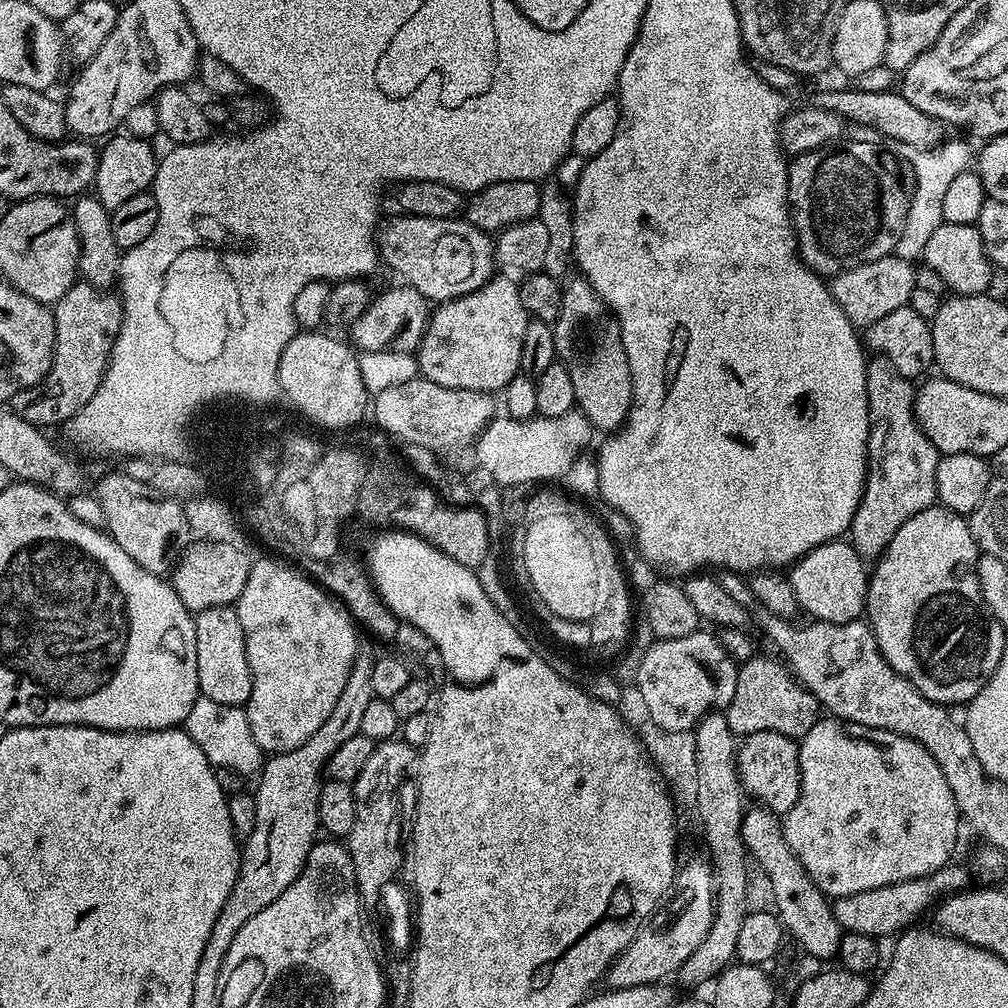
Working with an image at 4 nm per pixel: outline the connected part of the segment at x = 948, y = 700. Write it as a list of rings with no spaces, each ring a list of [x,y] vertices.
[[[933,506],[914,514],[914,518],[906,521],[902,530],[898,530],[898,534],[894,534],[894,538],[890,538],[886,550],[875,561],[876,569],[873,567],[870,572],[866,620],[872,629],[874,638],[890,667],[907,678],[927,700],[932,700],[936,704],[945,706],[953,706],[952,704],[967,705],[968,701],[973,700],[978,694],[978,690],[982,690],[982,686],[986,686],[986,682],[992,677],[998,662],[1002,658],[1002,650],[1006,647],[1006,640],[1004,640],[1006,629],[996,621],[994,614],[988,609],[982,598],[982,590],[978,582],[978,570],[976,569],[981,555],[980,549],[976,546],[976,540],[972,536],[969,521],[961,513],[951,512],[950,509],[943,506]]]

